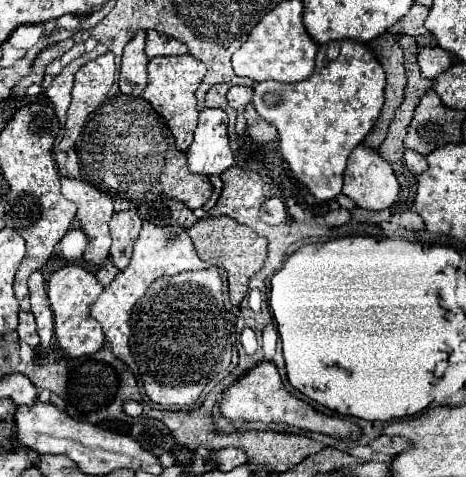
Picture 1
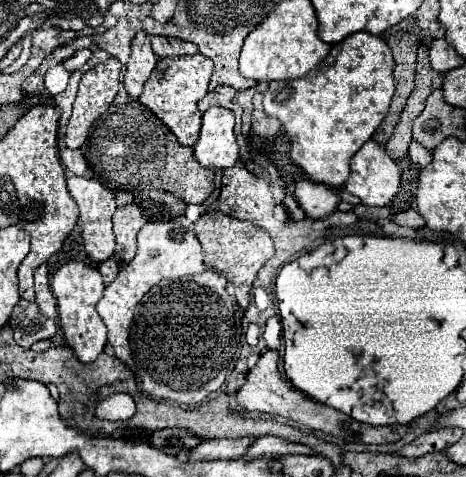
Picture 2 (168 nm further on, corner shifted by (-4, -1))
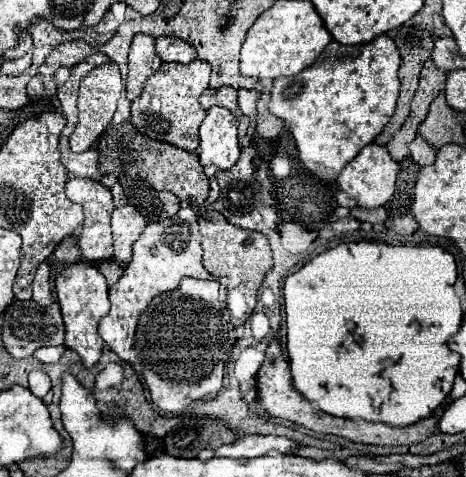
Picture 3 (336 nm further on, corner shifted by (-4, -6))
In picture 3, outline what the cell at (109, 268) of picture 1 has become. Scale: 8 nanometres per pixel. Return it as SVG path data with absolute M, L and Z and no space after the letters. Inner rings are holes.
M104 261L104 263L100 263L98 265L98 269L102 271L102 275L106 277L106 281L108 281L108 285L112 285L120 275L122 275L122 265L120 263L116 263L116 261Z

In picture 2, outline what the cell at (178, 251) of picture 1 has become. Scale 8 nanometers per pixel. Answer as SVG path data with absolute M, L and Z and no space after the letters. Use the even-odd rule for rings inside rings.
M182 216L174 220L164 220L164 222L152 222L148 220L142 230L138 232L138 250L132 262L128 262L116 276L116 280L106 286L102 300L98 302L98 314L104 320L108 328L108 342L114 346L116 356L124 364L132 364L132 354L130 354L130 344L128 344L128 334L132 326L132 314L140 298L162 278L176 280L188 274L200 274L208 270L208 266L202 262L202 246L192 230L192 222Z

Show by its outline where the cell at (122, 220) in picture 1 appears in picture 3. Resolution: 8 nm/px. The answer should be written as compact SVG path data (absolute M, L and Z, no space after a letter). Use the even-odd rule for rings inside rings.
M124 205L112 213L112 235L114 235L114 259L128 263L132 259L132 245L146 229L146 219L132 207Z

